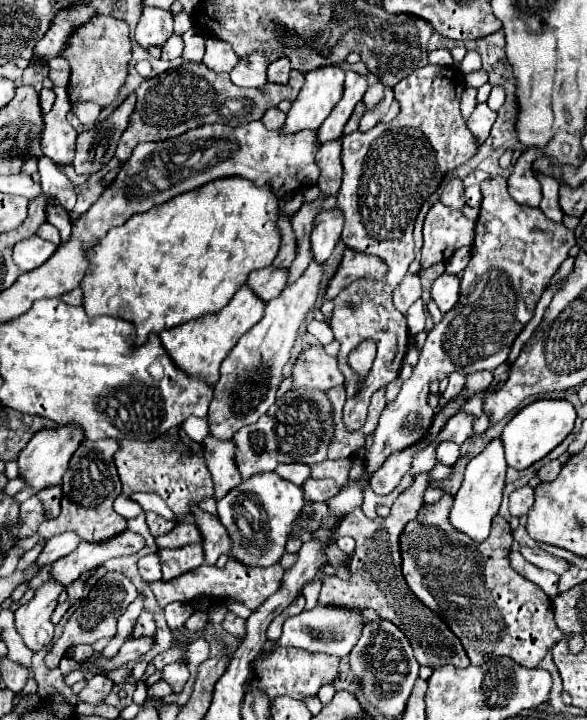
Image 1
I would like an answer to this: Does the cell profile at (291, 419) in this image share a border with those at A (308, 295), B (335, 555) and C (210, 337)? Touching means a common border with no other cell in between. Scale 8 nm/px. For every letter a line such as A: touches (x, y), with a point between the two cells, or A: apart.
A: touches (256, 421)
B: apart
C: apart

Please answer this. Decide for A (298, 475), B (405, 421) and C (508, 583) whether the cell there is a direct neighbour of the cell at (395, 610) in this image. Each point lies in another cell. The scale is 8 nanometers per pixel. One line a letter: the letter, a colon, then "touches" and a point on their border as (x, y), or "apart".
A: apart
B: touches (341, 519)
C: touches (422, 601)

